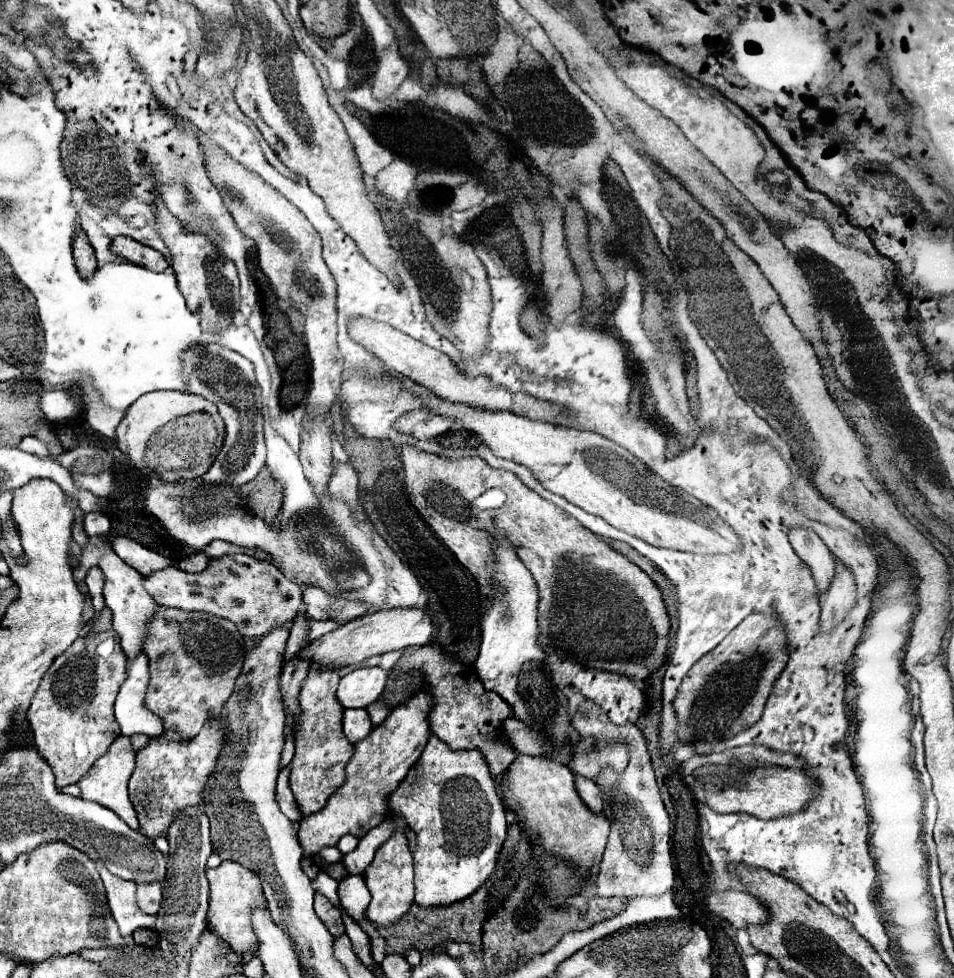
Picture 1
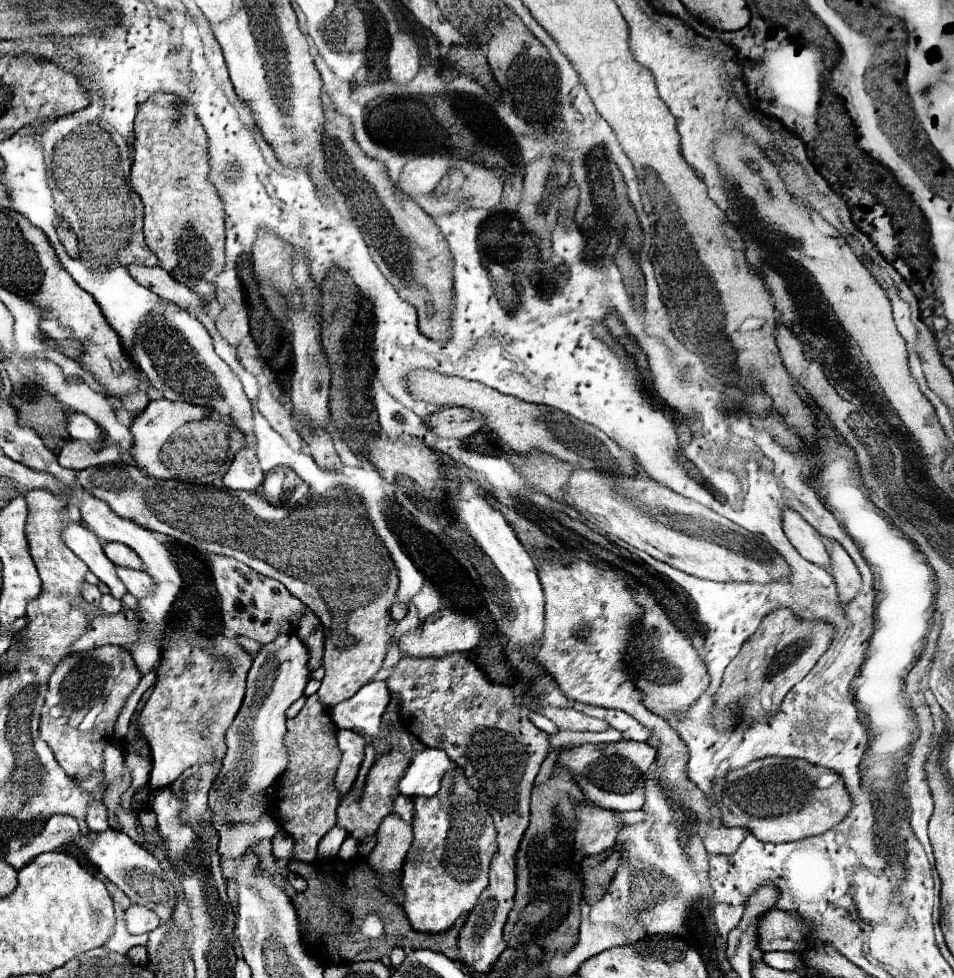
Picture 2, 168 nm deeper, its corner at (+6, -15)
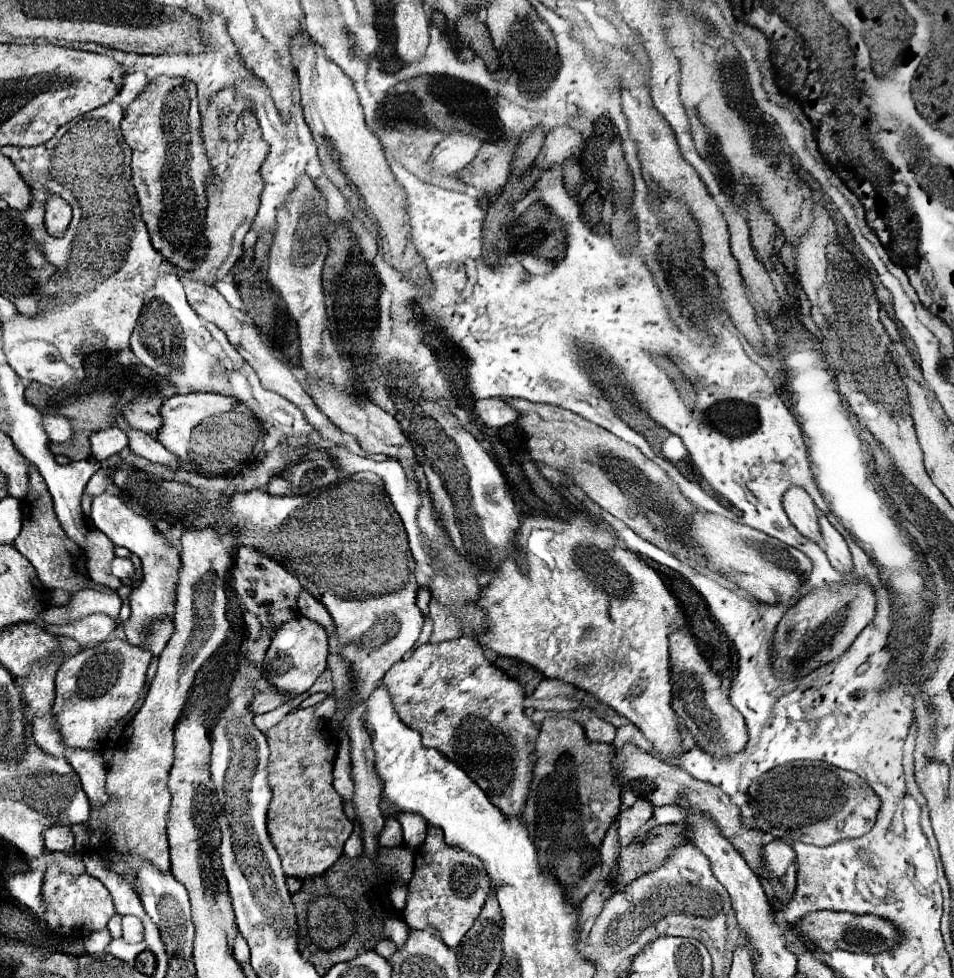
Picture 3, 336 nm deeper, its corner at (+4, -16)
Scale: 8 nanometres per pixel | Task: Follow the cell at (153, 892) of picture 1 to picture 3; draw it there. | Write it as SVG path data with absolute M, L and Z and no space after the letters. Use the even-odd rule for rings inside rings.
M123 916L123 940L131 944L143 940L143 924L139 918Z

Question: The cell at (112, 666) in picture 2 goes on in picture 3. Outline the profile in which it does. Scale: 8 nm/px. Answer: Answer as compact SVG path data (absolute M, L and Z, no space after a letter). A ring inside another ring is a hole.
M119 638L105 640L95 648L83 648L81 652L69 656L55 678L55 714L61 726L63 742L71 748L83 750L103 748L109 728L125 718L139 700L151 658L151 652L145 648Z

